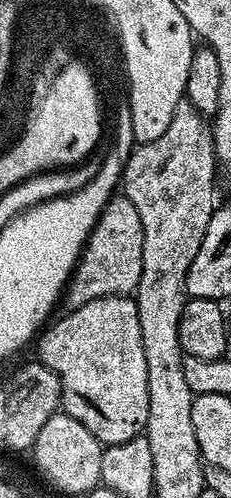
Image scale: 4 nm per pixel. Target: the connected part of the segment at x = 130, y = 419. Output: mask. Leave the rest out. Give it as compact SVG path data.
M124 295L99 297L64 312L58 323L50 322L36 340L36 358L51 369L61 382L60 410L75 417L102 445L131 441L142 434L149 416L147 357L143 357L143 337L139 333L137 300Z

